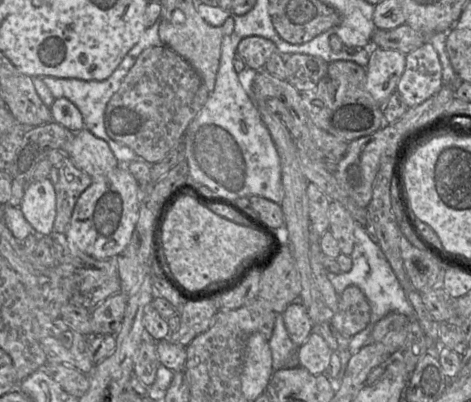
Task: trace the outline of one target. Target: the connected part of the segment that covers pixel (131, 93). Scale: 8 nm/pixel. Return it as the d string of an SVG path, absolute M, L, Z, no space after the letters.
M165 45L149 47L137 58L119 89L109 100L104 126L108 136L134 151L149 164L163 160L180 142L210 92L182 56Z

